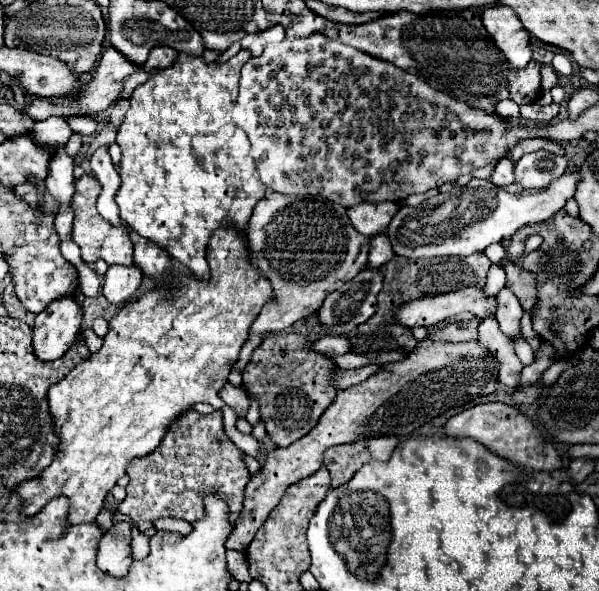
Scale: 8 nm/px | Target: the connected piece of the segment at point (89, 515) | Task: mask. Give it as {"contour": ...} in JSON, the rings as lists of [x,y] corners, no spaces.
{"contour":[[[228,227],[214,231],[206,255],[212,273],[208,281],[182,275],[178,281],[170,285],[164,283],[124,305],[108,321],[110,331],[104,337],[102,349],[76,365],[60,383],[48,389],[50,413],[60,443],[54,461],[36,479],[24,481],[16,487],[16,493],[22,499],[20,515],[36,515],[50,499],[64,495],[70,499],[68,523],[92,523],[104,505],[106,493],[126,473],[128,461],[152,453],[160,445],[170,423],[176,421],[176,413],[184,413],[196,403],[210,403],[214,409],[222,411],[230,439],[240,447],[240,451],[258,457],[258,441],[252,435],[242,435],[234,427],[238,417],[226,407],[218,393],[228,383],[232,365],[238,361],[240,349],[248,339],[250,325],[264,303],[274,299],[274,291],[262,271],[250,263],[250,247],[240,231],[228,231]]]}

